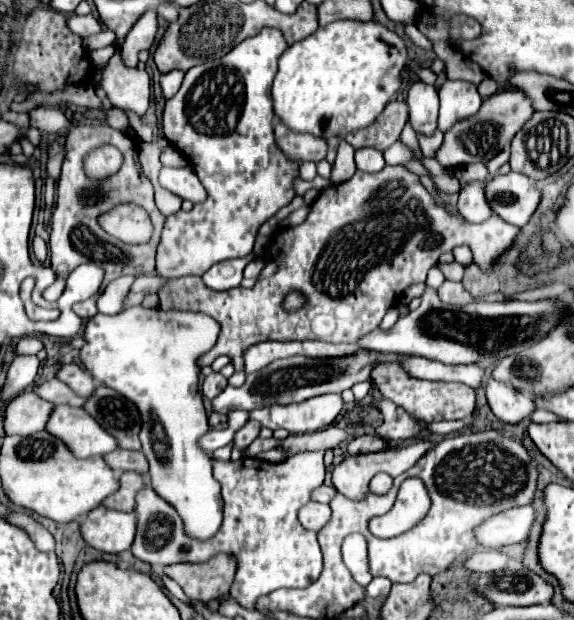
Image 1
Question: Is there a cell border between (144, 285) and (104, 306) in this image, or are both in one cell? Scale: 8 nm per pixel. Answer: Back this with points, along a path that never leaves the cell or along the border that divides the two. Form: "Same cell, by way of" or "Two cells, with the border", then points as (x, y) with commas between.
Two cells, with the border (125, 309), (125, 301), (127, 300), (131, 287), (135, 282), (135, 277)

